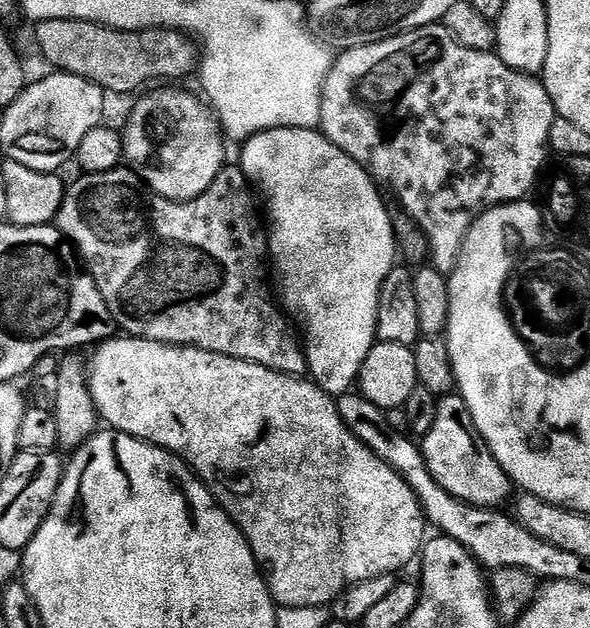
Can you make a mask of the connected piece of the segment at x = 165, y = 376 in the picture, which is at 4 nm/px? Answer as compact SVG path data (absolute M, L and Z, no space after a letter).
M112 338L96 347L95 361L90 361L89 368L89 383L91 386L91 393L93 394L93 402L95 409L99 412L99 419L108 429L124 432L129 434L134 440L144 440L146 444L155 444L158 448L164 448L167 452L172 452L174 456L179 456L187 465L191 467L192 472L199 477L200 480L206 484L208 490L212 492L216 500L219 501L221 507L231 515L231 521L243 531L243 536L249 542L249 546L253 550L256 562L259 563L260 569L265 573L267 587L271 590L271 599L275 601L276 605L285 608L297 607L324 607L335 603L335 599L345 591L347 585L356 584L357 582L365 582L369 578L377 578L378 576L390 576L392 574L399 574L399 571L410 562L411 559L418 557L422 553L425 537L429 532L429 525L423 514L423 507L419 505L417 494L413 494L413 490L409 486L409 482L405 482L405 478L401 478L401 474L397 474L397 470L393 470L383 461L380 456L373 454L373 450L369 450L369 446L365 446L365 442L361 442L354 434L345 426L345 422L339 413L339 405L332 397L328 396L318 384L312 382L307 378L300 378L297 376L286 376L280 372L269 370L260 364L254 364L248 360L238 360L237 358L229 358L225 354L217 354L209 350L201 350L200 348L185 348L177 344L158 344L152 340L136 340L134 338Z

